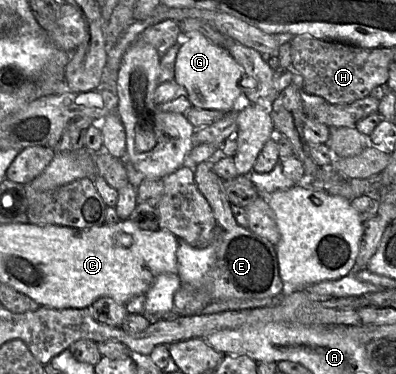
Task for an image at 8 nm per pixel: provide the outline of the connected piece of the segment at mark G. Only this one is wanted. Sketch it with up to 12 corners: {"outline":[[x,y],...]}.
{"outline":[[199,32],[182,36],[174,81],[193,107],[228,113],[241,66]]}

